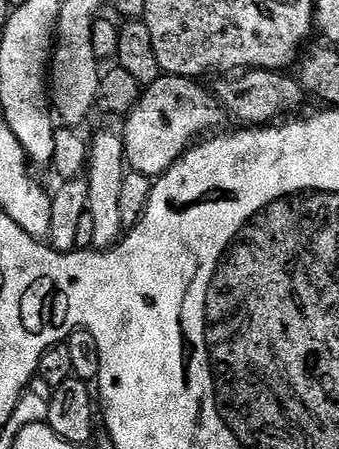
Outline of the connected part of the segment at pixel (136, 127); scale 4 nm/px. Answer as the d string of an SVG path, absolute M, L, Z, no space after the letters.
M162 75L137 100L137 106L124 118L125 165L132 172L156 179L166 173L185 152L220 123L223 113L217 98L194 78Z

